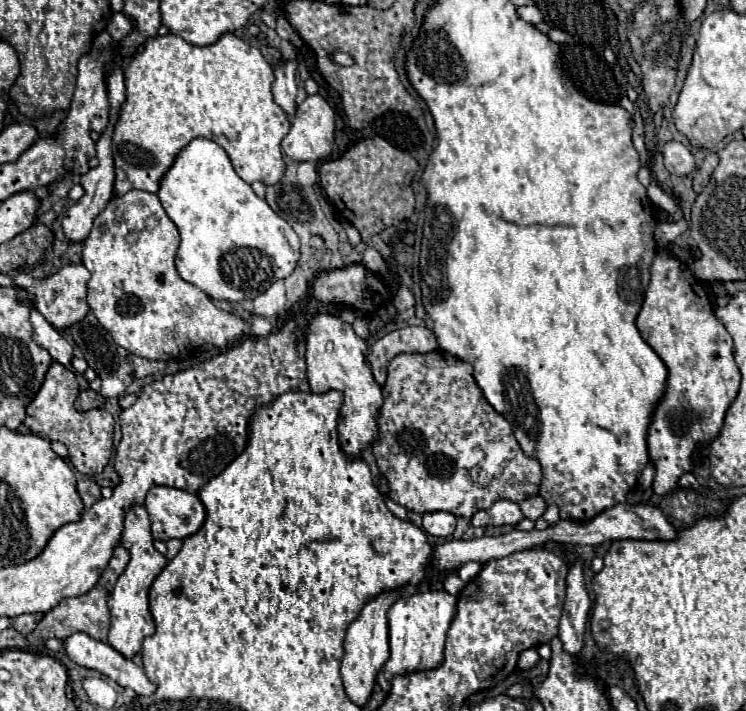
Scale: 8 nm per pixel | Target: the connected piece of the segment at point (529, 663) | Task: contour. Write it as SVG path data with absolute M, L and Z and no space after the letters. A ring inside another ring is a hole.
M527 649L527 651L523 651L523 655L519 655L519 669L521 671L529 671L529 669L533 669L537 663L539 663L539 653L537 653L537 649Z

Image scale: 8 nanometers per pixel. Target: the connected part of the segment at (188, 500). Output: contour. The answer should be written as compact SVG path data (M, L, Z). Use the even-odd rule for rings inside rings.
M151 487L145 499L155 539L185 539L199 531L205 521L205 507L195 493L173 487Z

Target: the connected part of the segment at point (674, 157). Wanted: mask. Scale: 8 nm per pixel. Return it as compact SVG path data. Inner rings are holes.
M667 141L663 145L663 163L669 173L681 175L681 177L695 169L693 155L681 141Z

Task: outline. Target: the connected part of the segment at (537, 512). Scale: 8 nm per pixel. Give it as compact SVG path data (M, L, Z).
M535 495L535 497L529 497L529 499L521 501L519 507L521 507L521 511L523 511L523 515L525 515L527 519L537 521L537 519L545 513L547 503L545 503L545 499L543 499L541 495Z

